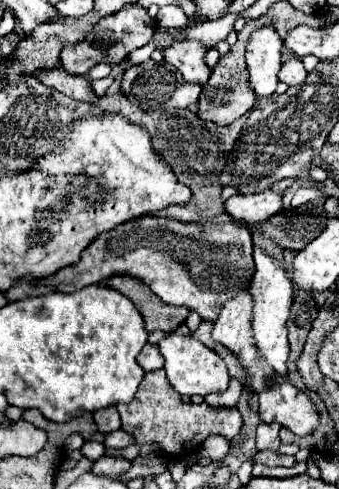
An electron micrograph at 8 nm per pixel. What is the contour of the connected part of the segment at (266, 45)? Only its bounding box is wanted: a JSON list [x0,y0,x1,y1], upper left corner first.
[246,24,284,98]

